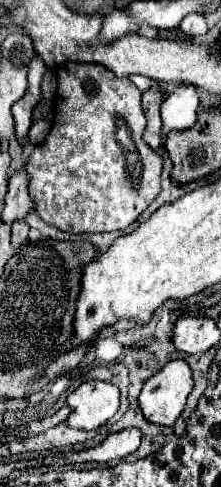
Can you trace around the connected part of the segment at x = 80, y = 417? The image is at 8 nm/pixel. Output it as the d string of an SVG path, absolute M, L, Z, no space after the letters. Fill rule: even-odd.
M89 380L67 396L71 414L67 424L77 430L97 430L119 410L119 388L109 382Z

